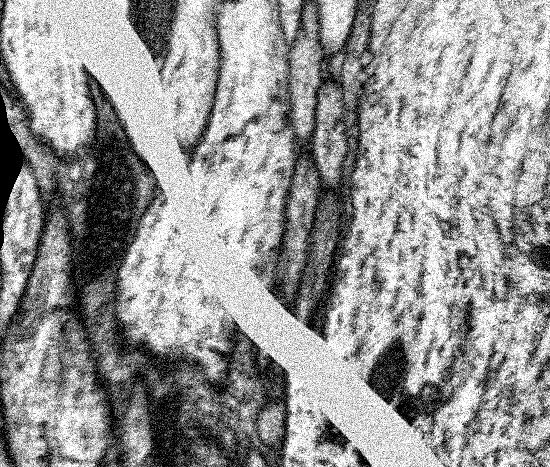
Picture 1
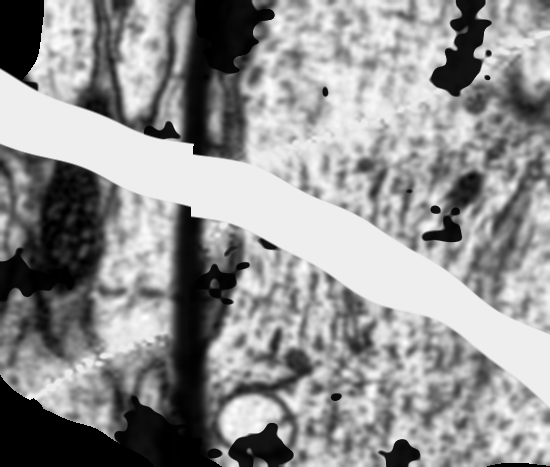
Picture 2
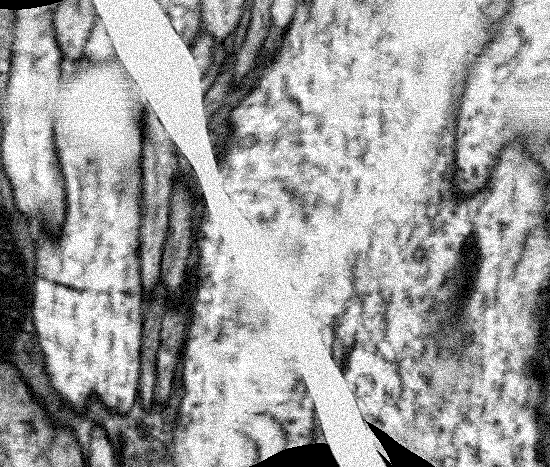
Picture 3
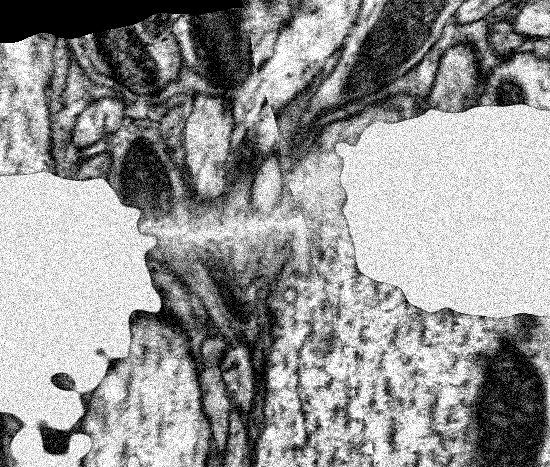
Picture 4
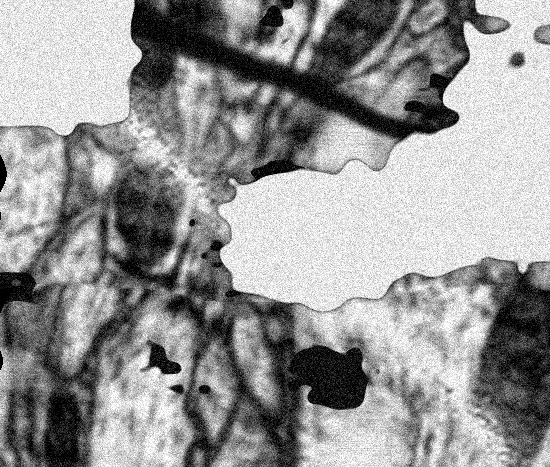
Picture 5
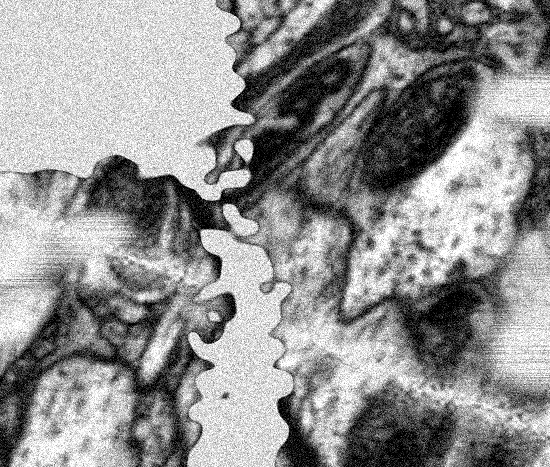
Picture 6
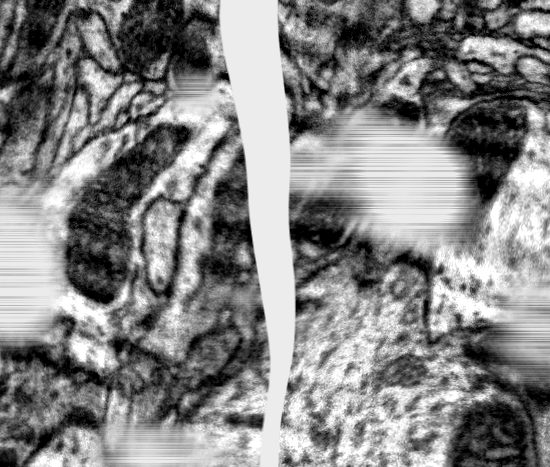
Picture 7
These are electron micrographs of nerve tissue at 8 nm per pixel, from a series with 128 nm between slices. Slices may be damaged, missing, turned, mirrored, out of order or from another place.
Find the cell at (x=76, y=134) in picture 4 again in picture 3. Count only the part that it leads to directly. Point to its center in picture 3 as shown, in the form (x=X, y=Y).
(x=74, y=21)

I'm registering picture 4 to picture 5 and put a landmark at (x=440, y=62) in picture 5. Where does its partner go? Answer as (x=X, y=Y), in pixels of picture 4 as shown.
(x=467, y=77)

